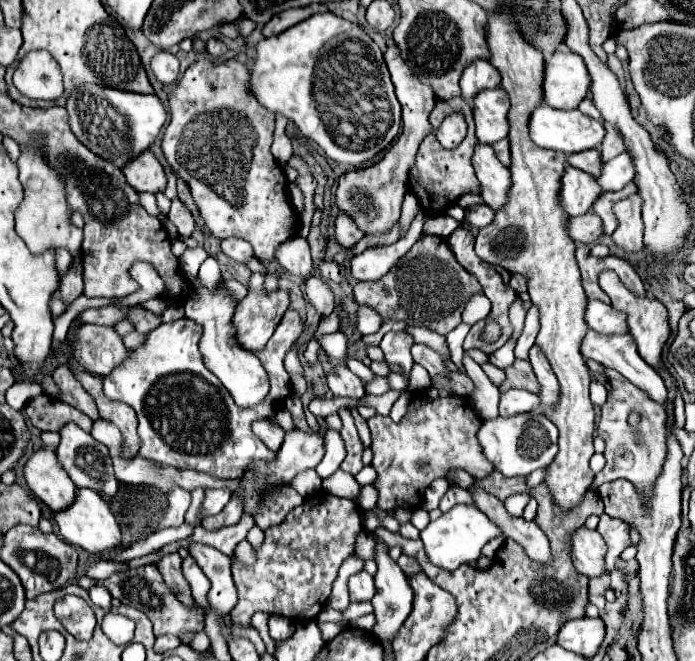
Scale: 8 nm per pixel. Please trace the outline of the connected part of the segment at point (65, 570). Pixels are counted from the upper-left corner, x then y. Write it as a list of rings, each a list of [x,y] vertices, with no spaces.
[[[20,524],[4,534],[4,546],[14,546],[14,572],[20,576],[28,600],[36,598],[38,594],[60,588],[66,582],[74,580],[76,576],[78,554],[70,544],[62,542],[54,532],[44,534],[40,532],[40,528]]]

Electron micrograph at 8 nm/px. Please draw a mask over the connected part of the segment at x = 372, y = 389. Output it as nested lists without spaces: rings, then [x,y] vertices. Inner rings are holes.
[[[376,378],[376,380],[372,380],[372,382],[368,382],[366,384],[366,394],[372,394],[372,396],[380,396],[380,394],[386,394],[390,388],[388,388],[388,382],[386,382],[386,378]]]

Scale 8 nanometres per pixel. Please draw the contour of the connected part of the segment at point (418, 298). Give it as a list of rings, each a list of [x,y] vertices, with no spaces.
[[[422,234],[394,270],[378,282],[358,282],[354,286],[354,300],[372,306],[382,318],[396,318],[410,326],[426,326],[438,334],[446,334],[460,324],[464,304],[478,292],[482,292],[482,286],[458,264],[444,238]]]

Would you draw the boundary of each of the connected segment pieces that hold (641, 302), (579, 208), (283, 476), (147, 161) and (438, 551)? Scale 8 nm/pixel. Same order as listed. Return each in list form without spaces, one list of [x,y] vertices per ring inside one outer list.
[[[608,270],[600,274],[600,288],[610,296],[614,310],[626,314],[626,326],[628,326],[628,332],[634,336],[634,340],[636,340],[636,344],[638,344],[638,354],[642,354],[642,360],[658,372],[662,348],[664,348],[666,340],[670,338],[668,310],[666,310],[658,300],[638,298],[638,296],[630,294],[626,288],[622,288],[622,282],[618,280],[618,276],[616,276],[614,272],[608,272]]]
[[[566,166],[562,184],[558,190],[558,202],[566,214],[578,216],[578,214],[588,212],[594,198],[598,198],[598,196],[600,196],[600,190],[596,186],[594,176],[582,172],[578,168]]]
[[[290,430],[284,436],[284,442],[280,446],[280,450],[276,452],[274,460],[258,460],[252,462],[244,474],[238,480],[238,488],[232,492],[244,506],[244,514],[250,514],[254,518],[254,514],[264,506],[264,494],[268,490],[274,488],[282,488],[282,486],[292,486],[292,480],[310,468],[316,468],[318,462],[324,456],[324,440],[314,432],[314,434],[304,434],[300,430]]]
[[[144,150],[140,156],[130,160],[122,168],[126,182],[136,190],[136,192],[157,193],[164,191],[167,185],[167,175],[162,168],[162,164],[154,158],[150,150]]]
[[[454,506],[450,512],[442,514],[420,532],[426,556],[434,566],[442,570],[454,570],[462,564],[478,560],[482,546],[496,536],[502,536],[502,530],[494,522],[490,522],[490,518],[476,506]]]

